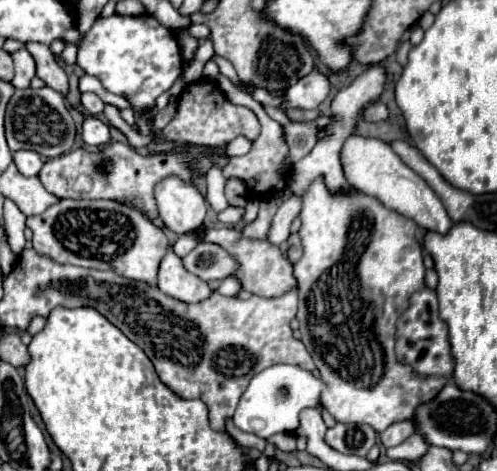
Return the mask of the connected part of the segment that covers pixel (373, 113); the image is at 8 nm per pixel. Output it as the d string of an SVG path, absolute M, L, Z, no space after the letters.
M371 103L363 109L361 115L365 121L383 121L387 119L387 107L383 103Z

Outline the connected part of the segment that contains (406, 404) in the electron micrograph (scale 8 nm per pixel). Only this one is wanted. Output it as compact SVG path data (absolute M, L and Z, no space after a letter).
M313 179L313 183L309 183L309 187L305 189L305 193L301 195L301 229L299 229L299 237L303 241L303 255L301 259L293 265L293 275L297 279L297 289L299 289L299 311L297 311L297 321L299 321L299 331L301 331L301 341L305 343L305 349L311 353L315 367L321 373L321 379L325 383L325 391L321 393L321 405L335 417L335 421L339 423L367 423L371 425L377 433L381 433L383 429L387 429L389 425L403 421L403 419L413 419L413 411L419 403L425 403L429 399L433 399L437 395L437 391L441 391L441 387L449 381L445 377L435 379L435 377L413 377L411 367L409 365L401 365L395 359L395 321L397 317L405 311L407 301L411 297L411 293L419 291L425 287L425 267L423 267L423 255L421 255L421 243L417 239L419 227L413 219L403 217L401 213L387 209L379 199L373 199L371 195L365 195L363 191L351 189L347 193L331 193L325 185L323 179Z

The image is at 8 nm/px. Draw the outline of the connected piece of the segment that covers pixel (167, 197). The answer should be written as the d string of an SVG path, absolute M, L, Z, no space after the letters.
M169 175L157 183L155 201L159 217L177 235L199 227L207 213L207 201L199 187L177 175Z

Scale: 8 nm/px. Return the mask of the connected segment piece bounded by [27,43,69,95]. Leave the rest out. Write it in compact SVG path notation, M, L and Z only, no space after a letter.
M29 43L27 49L37 63L37 77L43 79L51 89L67 95L69 93L67 73L57 65L57 59L49 51L49 47L41 45L41 43Z

